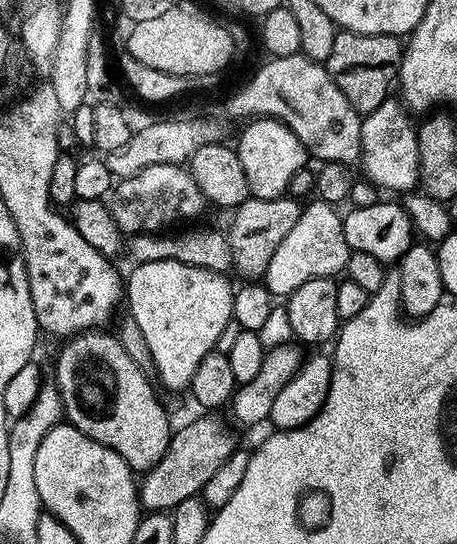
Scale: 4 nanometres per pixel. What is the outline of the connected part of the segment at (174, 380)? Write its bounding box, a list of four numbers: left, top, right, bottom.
[127,261,235,391]

